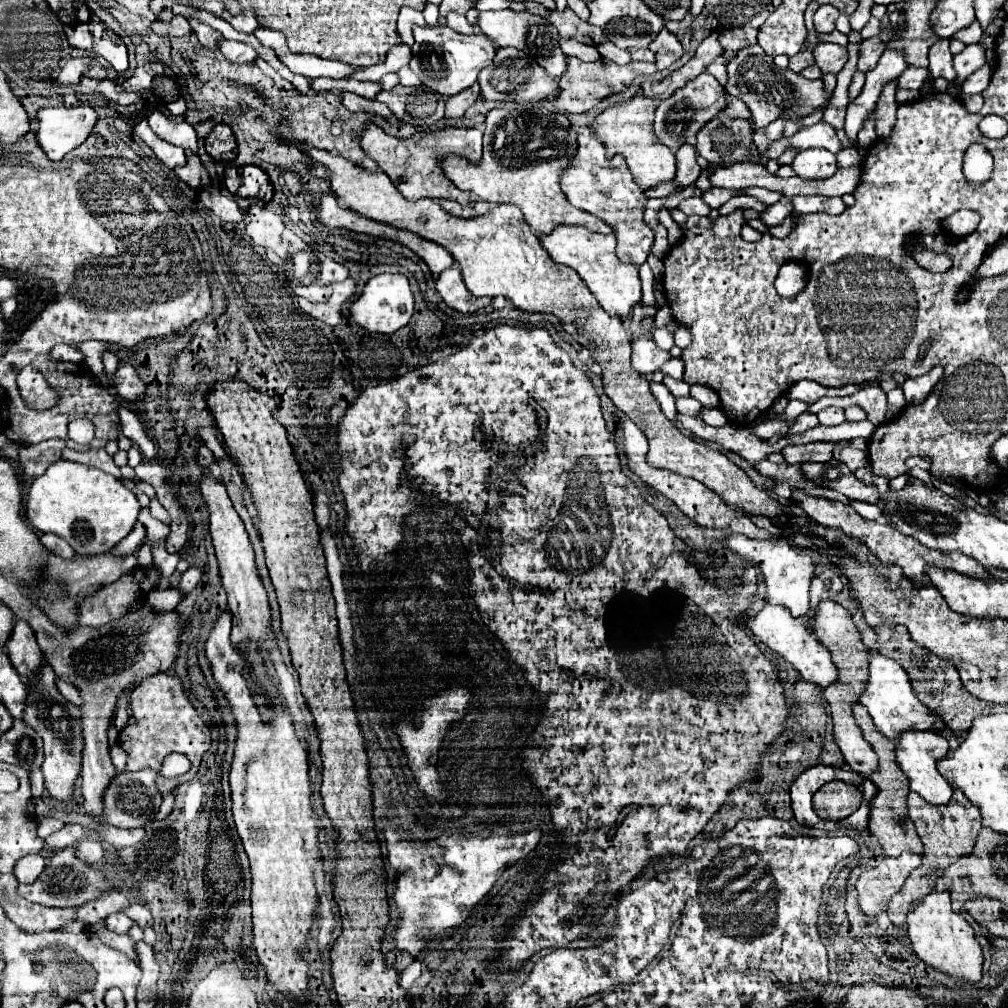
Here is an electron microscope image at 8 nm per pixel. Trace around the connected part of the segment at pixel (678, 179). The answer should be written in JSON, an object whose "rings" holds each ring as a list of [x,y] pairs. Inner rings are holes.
{"rings":[[[681,145],[681,149],[677,151],[677,175],[675,175],[675,185],[677,187],[689,187],[689,185],[693,185],[695,181],[697,181],[697,177],[699,177],[699,165],[697,165],[697,161],[695,161],[695,157],[697,157],[697,153],[695,153],[695,147],[691,147],[691,145]]]}

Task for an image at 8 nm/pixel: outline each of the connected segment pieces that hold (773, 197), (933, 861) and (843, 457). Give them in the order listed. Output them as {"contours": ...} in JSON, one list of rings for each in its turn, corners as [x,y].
{"contours":[[[[753,187],[753,189],[743,189],[743,191],[739,191],[739,193],[753,195],[753,197],[761,199],[765,205],[775,205],[775,203],[783,197],[783,195],[777,193],[777,191],[767,191],[767,189],[757,189],[757,187]]],[[[961,791],[953,793],[949,807],[929,807],[929,803],[925,803],[917,793],[911,793],[907,803],[909,803],[909,817],[915,823],[915,829],[925,845],[925,853],[923,853],[923,865],[909,875],[909,879],[905,881],[905,887],[889,901],[887,915],[889,915],[891,923],[897,927],[905,925],[905,915],[907,915],[909,907],[913,903],[921,901],[925,895],[929,895],[935,889],[935,879],[941,877],[949,865],[953,865],[959,857],[973,853],[975,839],[983,827],[977,805],[969,803],[969,799],[965,799],[965,795],[961,795]]],[[[848,445],[836,447],[833,451],[833,458],[845,463],[851,471],[857,471],[863,465],[869,465],[869,457],[865,451],[859,451],[859,449]]]]}

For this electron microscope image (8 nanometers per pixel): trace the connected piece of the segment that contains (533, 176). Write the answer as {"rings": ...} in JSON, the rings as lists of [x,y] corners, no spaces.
{"rings":[[[533,107],[527,111],[491,109],[485,119],[481,161],[471,163],[463,157],[447,155],[441,159],[441,169],[455,187],[471,191],[481,201],[517,205],[537,235],[551,233],[559,225],[583,225],[595,233],[613,233],[613,229],[607,223],[601,223],[595,215],[573,207],[557,183],[557,175],[569,165],[575,151],[577,133],[565,115],[551,113],[545,107]]]}

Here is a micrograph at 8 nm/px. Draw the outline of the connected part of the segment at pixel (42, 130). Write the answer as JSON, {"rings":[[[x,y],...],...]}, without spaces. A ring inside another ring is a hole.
{"rings":[[[89,105],[39,109],[37,141],[51,161],[61,161],[93,131],[97,113]]]}

